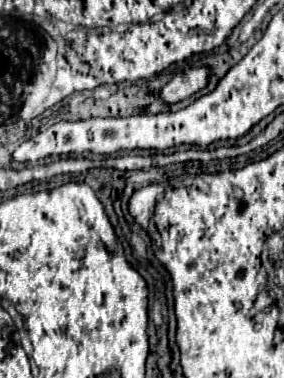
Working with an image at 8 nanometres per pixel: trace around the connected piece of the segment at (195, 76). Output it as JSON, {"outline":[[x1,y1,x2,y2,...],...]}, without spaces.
{"outline":[[193,67,185,73,175,75,163,89,161,89,161,97,165,103,177,103,183,101,191,95,195,95,197,91,201,91,211,77,211,67]]}

